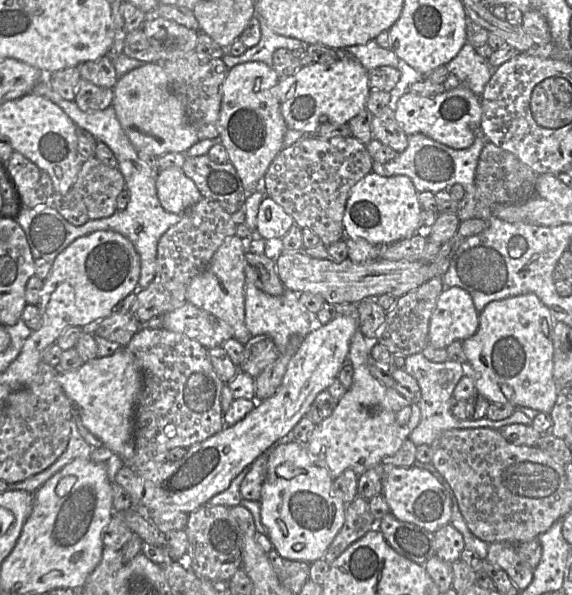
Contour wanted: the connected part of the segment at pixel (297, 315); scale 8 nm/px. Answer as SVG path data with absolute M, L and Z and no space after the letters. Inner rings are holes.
M251 281L245 285L245 322L252 336L267 335L271 337L281 353L284 353L292 335L306 337L315 327L316 315L309 313L299 302L299 293L286 289L280 296L269 295L255 286Z

